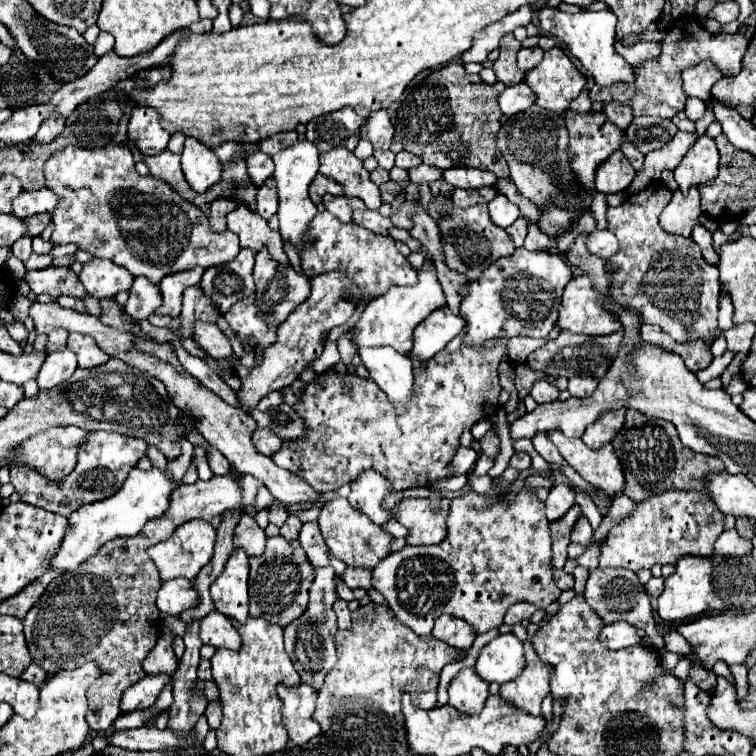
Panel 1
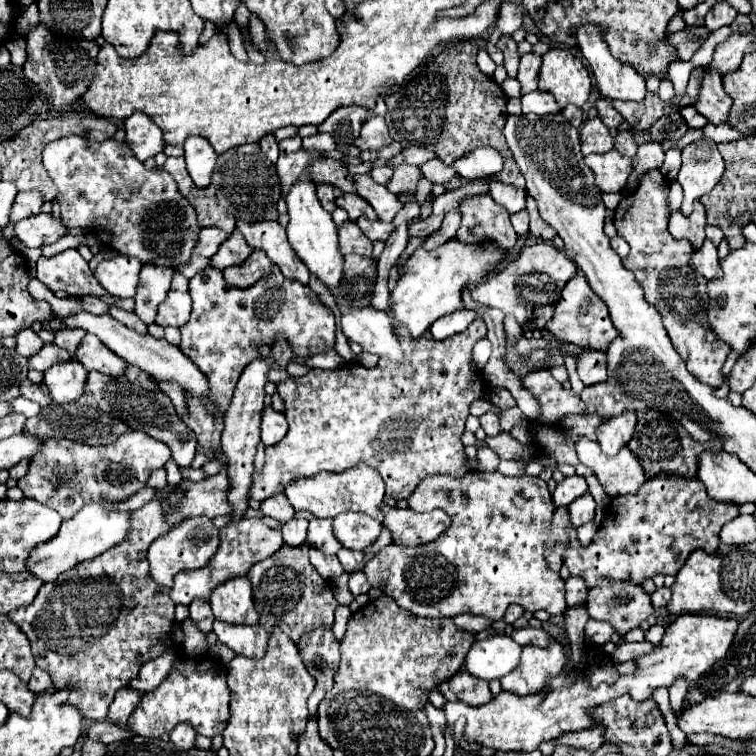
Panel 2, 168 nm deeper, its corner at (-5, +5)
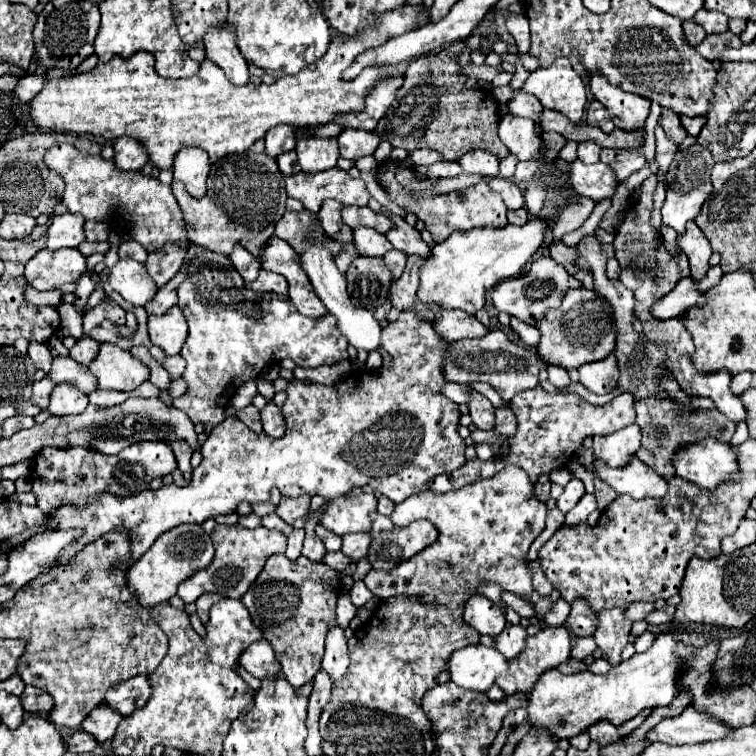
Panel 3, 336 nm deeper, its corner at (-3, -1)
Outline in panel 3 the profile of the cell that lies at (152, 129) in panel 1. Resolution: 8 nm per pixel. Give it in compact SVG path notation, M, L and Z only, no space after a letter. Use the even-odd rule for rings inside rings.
M117 139L113 143L113 161L115 167L121 171L139 171L147 163L147 153L143 151L141 143L135 143L135 139Z

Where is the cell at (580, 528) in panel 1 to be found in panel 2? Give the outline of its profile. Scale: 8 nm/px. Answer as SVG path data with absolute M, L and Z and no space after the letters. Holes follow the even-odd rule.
M585 493L585 497L579 497L577 501L573 501L569 507L569 517L571 517L571 525L573 527L581 527L589 521L593 521L593 513L595 513L595 501L589 493Z

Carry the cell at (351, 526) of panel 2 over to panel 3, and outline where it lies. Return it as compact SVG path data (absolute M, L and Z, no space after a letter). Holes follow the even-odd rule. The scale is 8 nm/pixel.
M347 533L347 535L343 535L343 547L341 547L341 551L353 563L357 563L359 559L363 559L367 555L369 543L371 543L369 533Z

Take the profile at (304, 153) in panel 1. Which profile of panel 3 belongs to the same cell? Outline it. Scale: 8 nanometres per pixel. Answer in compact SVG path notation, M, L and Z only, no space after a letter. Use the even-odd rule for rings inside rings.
M315 243L315 245L311 245L311 247L301 255L301 265L303 265L305 273L309 275L313 287L315 287L317 297L323 301L323 305L327 307L327 311L337 317L339 329L341 329L341 333L347 337L349 345L353 345L355 349L367 349L367 351L377 349L377 345L379 345L379 341L381 341L381 339L379 339L381 327L379 327L379 323L375 321L375 317L373 317L371 311L357 311L355 305L349 301L349 295L347 295L347 289L345 289L347 281L345 281L345 277L337 271L335 261L331 259L331 253L329 253L323 245L317 245L317 243Z

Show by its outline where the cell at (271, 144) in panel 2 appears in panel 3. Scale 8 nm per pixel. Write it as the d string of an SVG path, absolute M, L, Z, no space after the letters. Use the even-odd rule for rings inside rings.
M273 127L265 137L265 147L271 157L277 157L285 151L295 149L297 145L297 129L295 127Z

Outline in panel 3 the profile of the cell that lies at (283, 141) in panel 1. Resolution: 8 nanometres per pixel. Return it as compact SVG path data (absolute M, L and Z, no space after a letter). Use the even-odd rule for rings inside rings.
M289 151L285 153L283 157L277 157L277 163L279 163L279 169L283 175L295 175L299 171L299 163L297 163L297 153L295 151Z

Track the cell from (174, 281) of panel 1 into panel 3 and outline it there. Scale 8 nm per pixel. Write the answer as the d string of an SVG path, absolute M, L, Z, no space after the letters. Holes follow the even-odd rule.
M177 305L161 317L149 317L149 339L153 345L161 347L167 357L179 355L187 339L187 321Z

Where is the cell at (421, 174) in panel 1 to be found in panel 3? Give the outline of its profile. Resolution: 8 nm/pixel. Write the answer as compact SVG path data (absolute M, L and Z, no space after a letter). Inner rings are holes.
M439 161L433 163L431 167L427 167L427 175L433 179L441 179L441 177L455 177L459 175L463 169L457 161Z

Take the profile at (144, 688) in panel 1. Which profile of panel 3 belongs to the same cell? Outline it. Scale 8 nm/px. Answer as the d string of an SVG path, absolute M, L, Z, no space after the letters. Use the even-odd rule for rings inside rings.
M99 705L99 707L95 707L95 711L91 711L91 715L87 715L87 719L81 723L81 727L97 743L105 743L115 735L115 729L121 723L121 719L123 717L117 711L111 711L107 705Z

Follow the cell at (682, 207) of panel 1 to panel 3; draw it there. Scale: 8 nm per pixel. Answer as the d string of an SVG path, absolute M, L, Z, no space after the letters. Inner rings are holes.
M687 223L687 231L685 231L685 235L679 235L677 243L679 243L681 251L689 257L691 277L701 281L709 269L709 257L713 253L707 237L703 235L703 231L699 231L699 227L695 223Z

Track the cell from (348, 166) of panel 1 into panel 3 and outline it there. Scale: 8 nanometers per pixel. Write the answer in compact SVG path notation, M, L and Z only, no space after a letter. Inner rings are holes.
M383 209L381 213L387 213L389 219L395 219L397 229L387 233L387 239L391 241L391 245L393 245L395 249L403 251L405 255L419 255L419 257L425 257L425 259L431 257L431 249L429 249L429 245L423 243L421 233L419 233L415 227L407 225L407 221L401 219L401 217L391 215L387 209Z

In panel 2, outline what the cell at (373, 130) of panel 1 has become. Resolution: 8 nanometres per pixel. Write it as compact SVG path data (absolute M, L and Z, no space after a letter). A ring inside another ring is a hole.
M369 117L361 129L361 135L357 137L355 145L359 149L369 149L369 151L379 151L387 145L393 143L393 137L389 135L389 127L383 117Z

